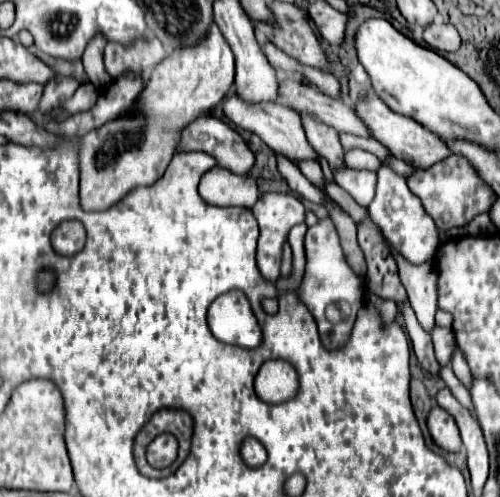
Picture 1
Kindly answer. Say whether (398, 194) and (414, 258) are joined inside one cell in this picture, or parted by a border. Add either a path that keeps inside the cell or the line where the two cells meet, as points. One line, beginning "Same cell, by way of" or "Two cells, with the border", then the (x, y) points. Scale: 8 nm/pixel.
Same cell, by way of (406, 196), (409, 223)

